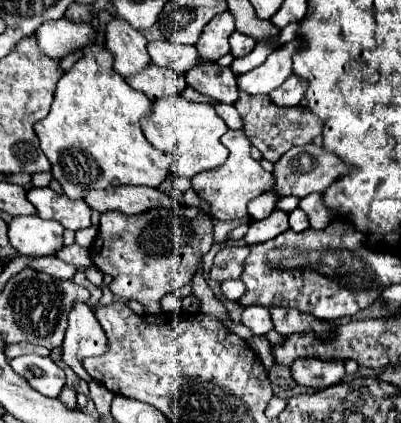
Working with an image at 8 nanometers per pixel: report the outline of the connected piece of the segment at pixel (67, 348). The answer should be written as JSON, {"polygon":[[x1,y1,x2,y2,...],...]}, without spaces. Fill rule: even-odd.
{"polygon":[[77,302,77,306,73,306,73,310,69,312,69,326,65,330,63,340,65,364,71,366,79,378,91,382,91,376,81,366,81,360,87,356,101,356,105,352,107,352,107,338,93,310,85,302]]}

